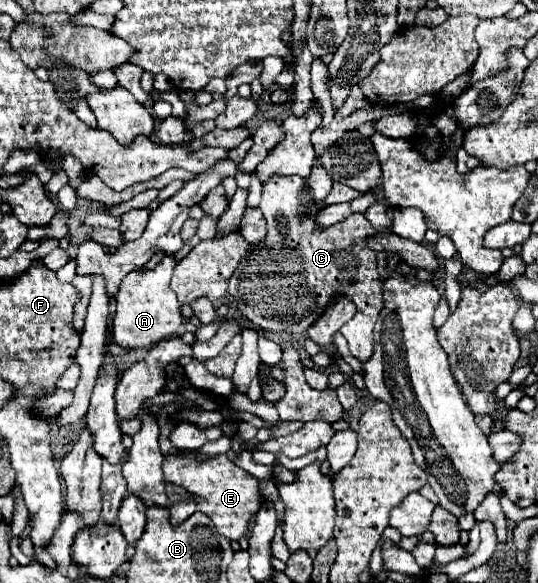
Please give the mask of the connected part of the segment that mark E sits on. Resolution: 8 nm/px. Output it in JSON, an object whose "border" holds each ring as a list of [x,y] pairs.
{"border":[[[181,449],[181,451],[169,453],[165,457],[163,475],[165,475],[165,481],[179,485],[193,495],[203,497],[203,503],[183,501],[183,503],[173,505],[171,507],[171,523],[179,525],[191,513],[203,511],[205,515],[211,517],[217,531],[223,537],[227,537],[229,541],[239,541],[245,535],[249,517],[255,515],[263,503],[263,497],[259,495],[259,481],[253,475],[249,475],[247,471],[243,471],[241,467],[237,467],[233,461],[229,461],[227,455],[217,455],[217,457],[209,459],[209,457],[199,455],[197,451]]]}

